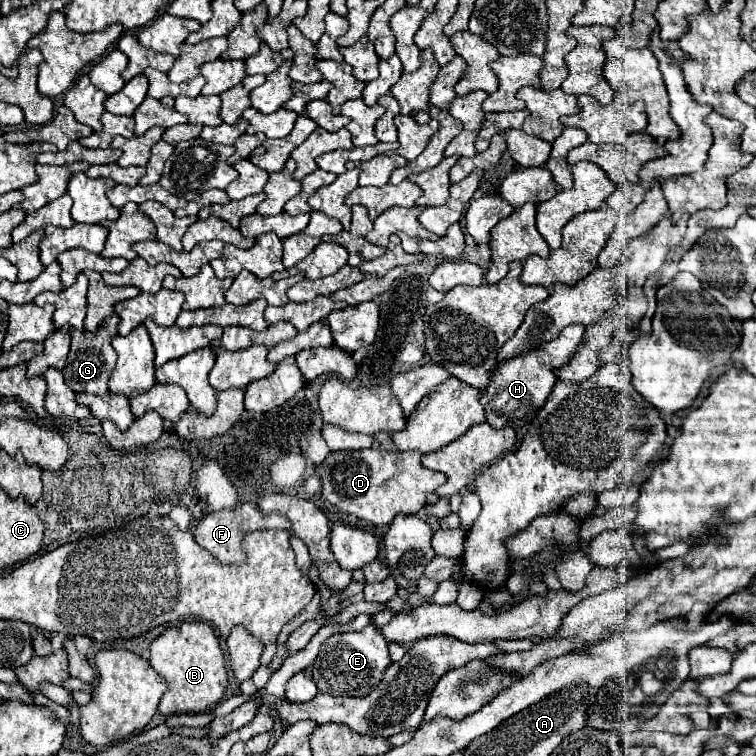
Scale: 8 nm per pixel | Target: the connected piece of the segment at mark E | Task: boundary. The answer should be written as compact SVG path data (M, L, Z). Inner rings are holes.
M369 624L361 632L333 634L321 644L313 662L313 682L317 684L319 692L331 696L367 696L379 686L389 664L391 658L387 642L381 638L381 634L377 634L375 626Z

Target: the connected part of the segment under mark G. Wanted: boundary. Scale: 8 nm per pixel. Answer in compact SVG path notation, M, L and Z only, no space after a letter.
M113 314L95 332L71 330L71 350L67 356L67 364L63 368L63 376L75 394L81 392L89 392L95 396L109 394L109 374L115 370L115 362L117 362L117 352L113 350L111 340L117 336L117 326L119 326L119 318L117 314Z

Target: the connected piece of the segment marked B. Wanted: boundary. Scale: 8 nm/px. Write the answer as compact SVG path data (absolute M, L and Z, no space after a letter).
M183 622L177 628L165 630L149 646L151 666L167 680L167 692L159 702L159 712L173 714L199 714L209 710L227 688L225 656L213 628L205 622Z

